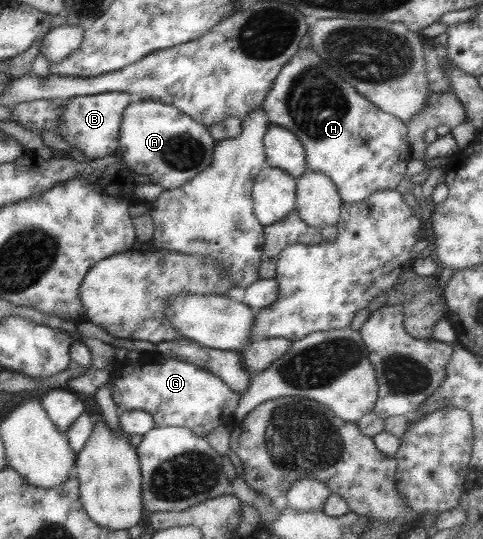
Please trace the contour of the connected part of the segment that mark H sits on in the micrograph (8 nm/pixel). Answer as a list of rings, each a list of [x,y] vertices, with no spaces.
[[[309,45],[298,49],[283,64],[260,107],[269,126],[287,129],[299,139],[305,153],[306,169],[326,175],[335,184],[343,204],[361,203],[376,191],[395,190],[406,174],[405,168],[411,159],[405,125],[358,95],[353,87],[337,77],[328,63],[310,50]]]

